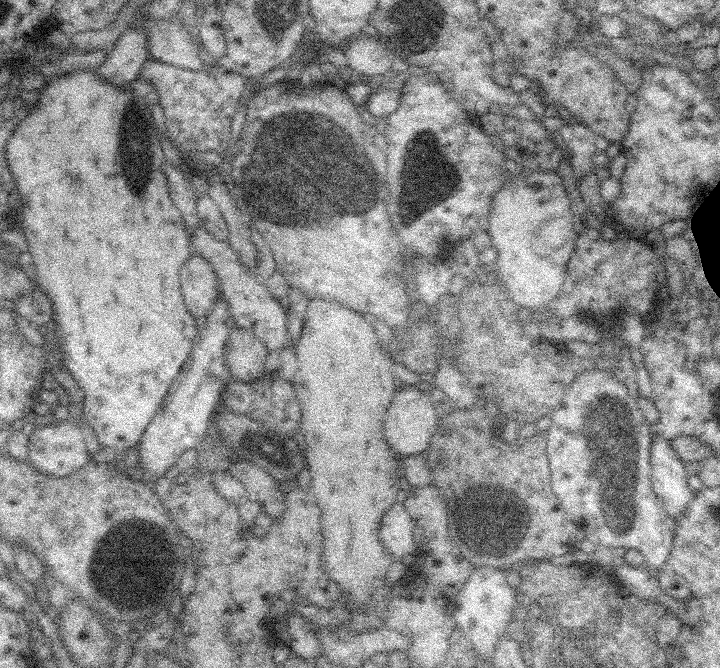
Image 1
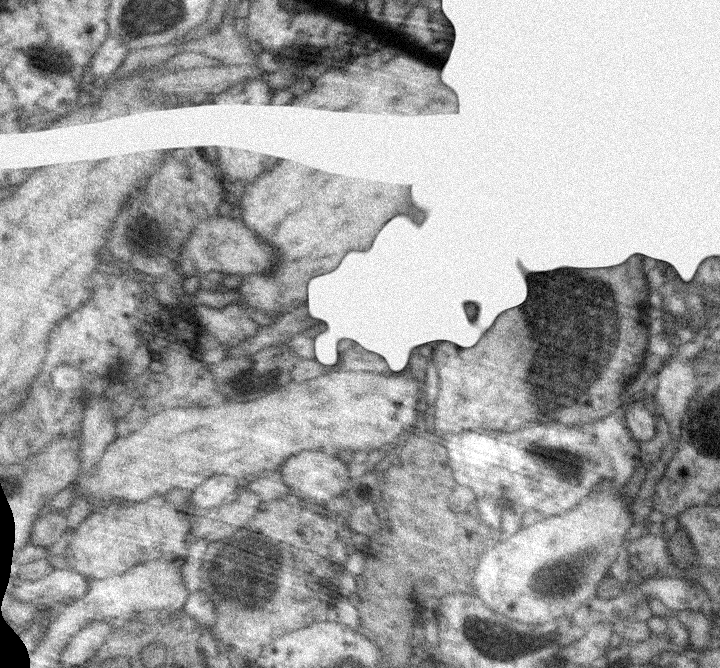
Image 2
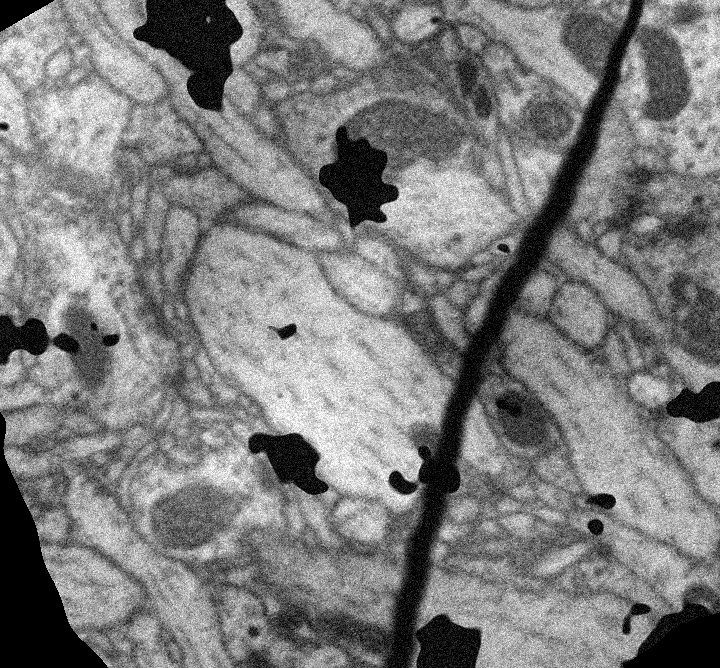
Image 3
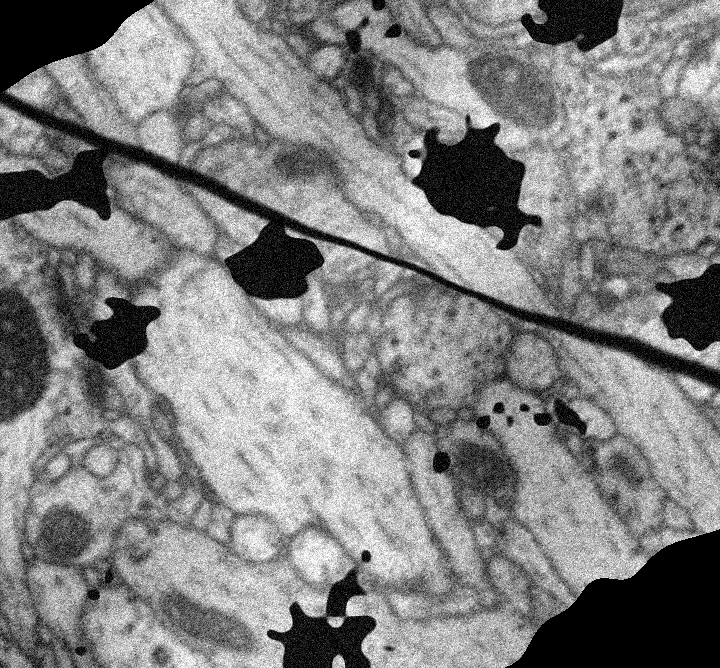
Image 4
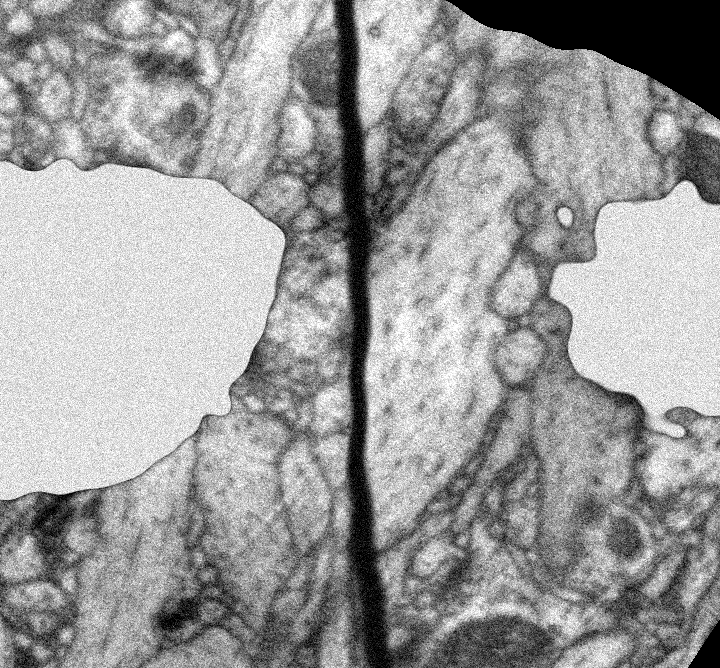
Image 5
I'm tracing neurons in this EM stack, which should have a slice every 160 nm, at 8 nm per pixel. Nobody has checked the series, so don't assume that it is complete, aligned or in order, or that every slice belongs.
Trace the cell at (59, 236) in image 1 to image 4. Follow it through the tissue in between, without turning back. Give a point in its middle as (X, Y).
(271, 435)

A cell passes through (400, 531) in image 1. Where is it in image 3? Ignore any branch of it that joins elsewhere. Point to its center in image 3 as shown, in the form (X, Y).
(647, 389)

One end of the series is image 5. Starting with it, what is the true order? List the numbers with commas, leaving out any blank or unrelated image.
5, 4, 3, 2, 1

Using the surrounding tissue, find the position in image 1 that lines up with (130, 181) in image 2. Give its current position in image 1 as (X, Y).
(82, 567)

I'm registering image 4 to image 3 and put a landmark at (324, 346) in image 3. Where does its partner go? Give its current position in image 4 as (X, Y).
(234, 364)

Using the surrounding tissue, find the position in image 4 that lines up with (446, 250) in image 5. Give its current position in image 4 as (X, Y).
(385, 531)

